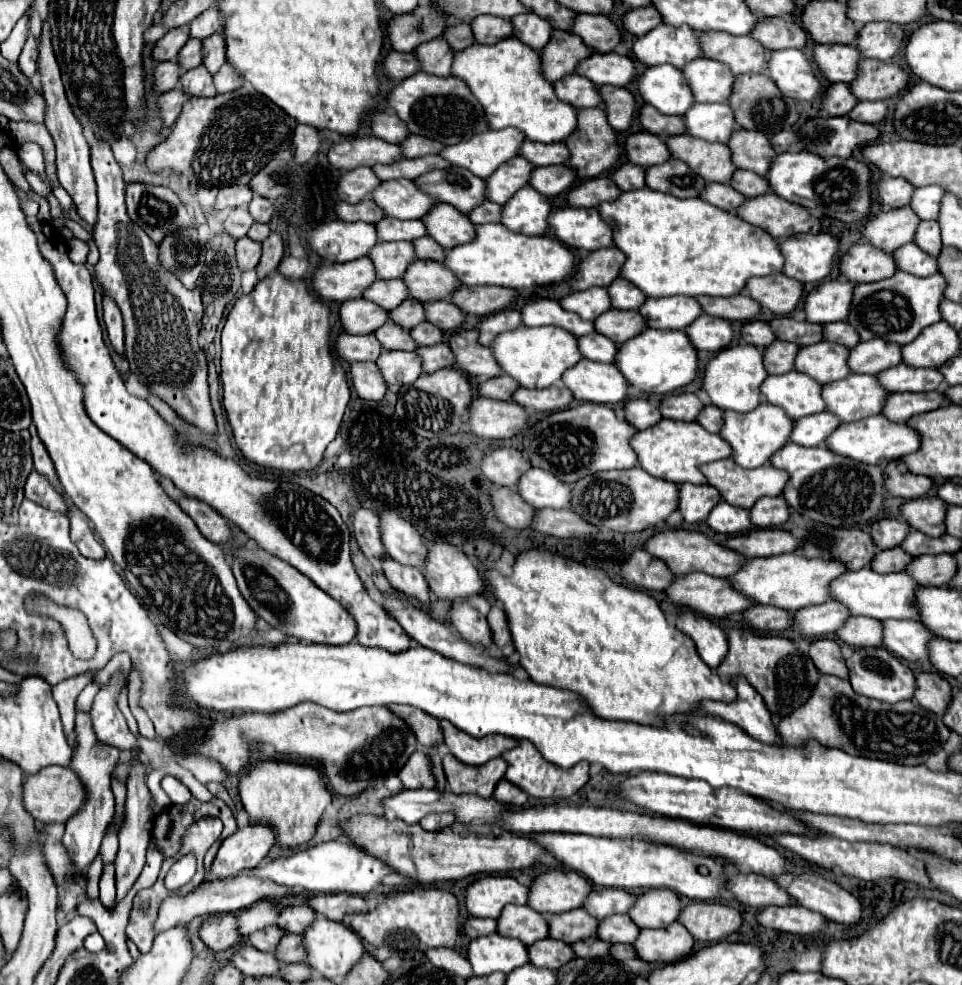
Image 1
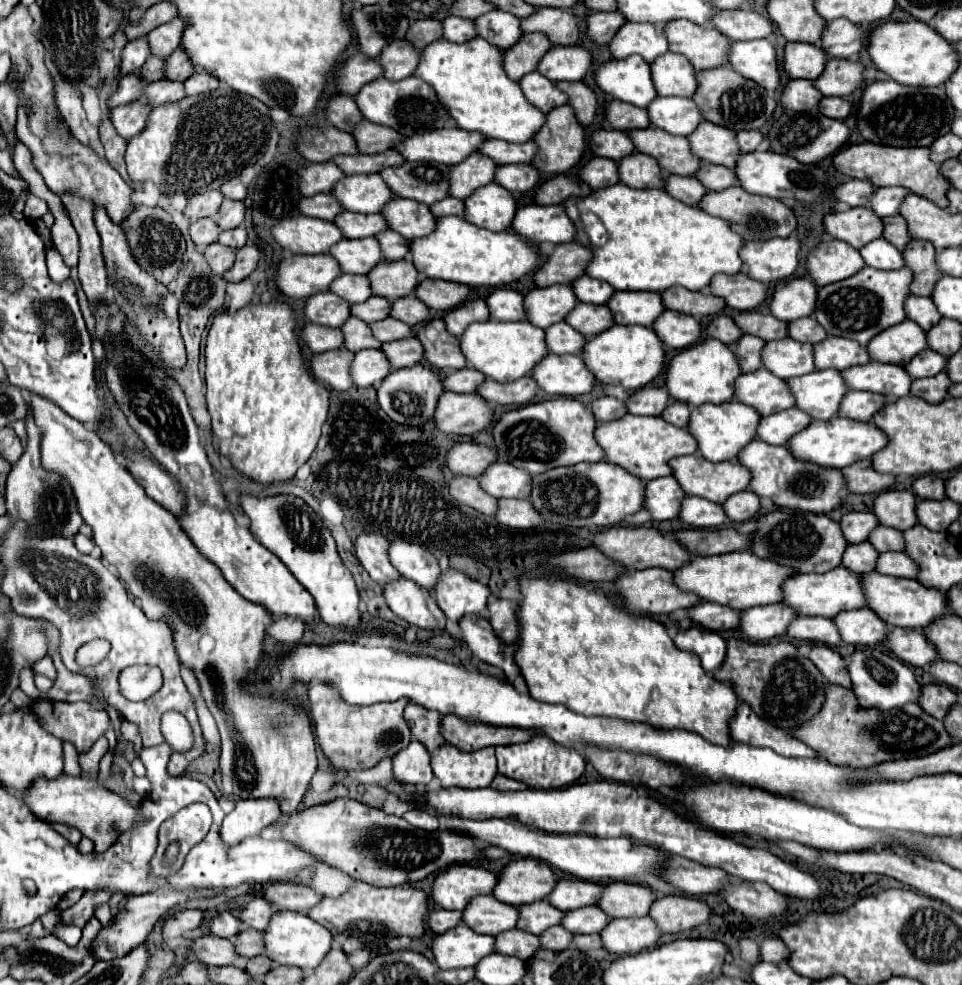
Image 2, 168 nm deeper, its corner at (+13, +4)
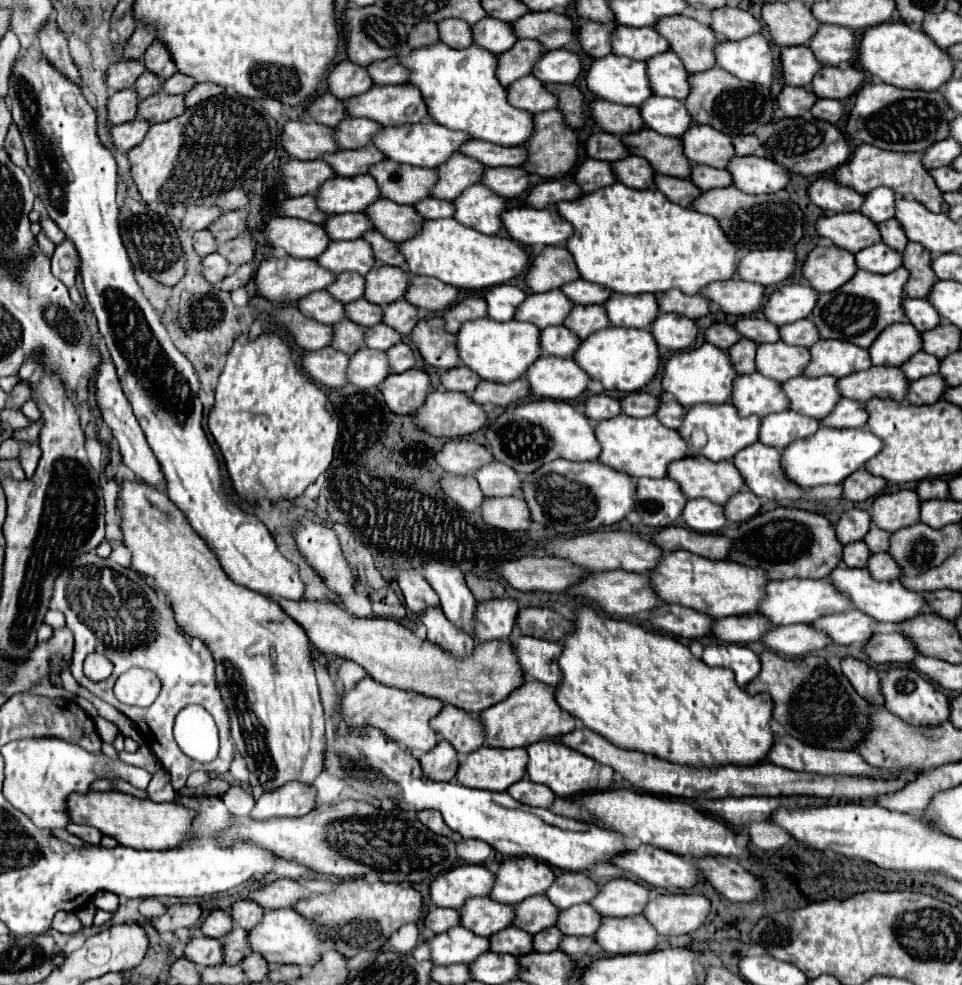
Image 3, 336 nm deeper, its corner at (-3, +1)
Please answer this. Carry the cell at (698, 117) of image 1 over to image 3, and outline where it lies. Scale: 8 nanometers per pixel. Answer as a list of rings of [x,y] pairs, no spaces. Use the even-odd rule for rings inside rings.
[[[654,95],[648,99],[648,103],[644,103],[644,107],[640,107],[640,113],[646,127],[658,131],[660,135],[682,137],[694,125],[694,119],[688,113],[684,101],[672,97]]]

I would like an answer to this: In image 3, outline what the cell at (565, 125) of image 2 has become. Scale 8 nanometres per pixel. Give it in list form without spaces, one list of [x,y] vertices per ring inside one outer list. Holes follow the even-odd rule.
[[[560,109],[554,111],[544,111],[544,113],[536,113],[534,115],[534,135],[528,139],[526,147],[528,147],[528,165],[526,171],[540,175],[544,179],[554,179],[558,175],[568,175],[576,161],[578,161],[578,135],[572,127],[566,125],[564,115]]]

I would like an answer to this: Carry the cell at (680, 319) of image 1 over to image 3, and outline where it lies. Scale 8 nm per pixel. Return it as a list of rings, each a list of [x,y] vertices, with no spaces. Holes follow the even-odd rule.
[[[612,295],[604,307],[614,327],[650,329],[660,315],[654,295]]]

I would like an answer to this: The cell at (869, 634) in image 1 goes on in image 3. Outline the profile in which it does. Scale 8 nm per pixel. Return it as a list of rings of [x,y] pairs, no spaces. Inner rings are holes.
[[[792,625],[792,627],[772,627],[768,637],[762,639],[762,643],[768,649],[774,649],[788,657],[806,655],[812,651],[820,651],[826,645],[832,643],[828,635],[820,629],[814,629],[812,625]]]

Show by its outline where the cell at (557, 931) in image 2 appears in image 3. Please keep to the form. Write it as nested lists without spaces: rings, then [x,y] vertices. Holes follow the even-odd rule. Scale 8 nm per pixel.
[[[552,927],[548,931],[540,931],[540,935],[534,935],[534,939],[536,939],[536,951],[556,951],[560,949],[564,933],[558,927]]]

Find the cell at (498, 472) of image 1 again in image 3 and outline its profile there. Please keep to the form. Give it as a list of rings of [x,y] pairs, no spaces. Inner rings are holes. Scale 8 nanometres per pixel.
[[[454,439],[442,447],[436,461],[450,475],[474,475],[480,467],[492,463],[494,457],[490,449],[478,445],[476,441]]]

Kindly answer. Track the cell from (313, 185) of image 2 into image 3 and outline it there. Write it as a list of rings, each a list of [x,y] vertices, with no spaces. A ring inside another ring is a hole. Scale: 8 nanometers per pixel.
[[[292,159],[282,167],[284,185],[290,195],[312,195],[316,193],[328,179],[336,177],[336,171],[324,161],[298,161]]]

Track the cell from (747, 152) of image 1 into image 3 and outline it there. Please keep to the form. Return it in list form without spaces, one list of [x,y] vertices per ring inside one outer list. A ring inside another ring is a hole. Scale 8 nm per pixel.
[[[694,125],[688,135],[680,137],[684,143],[684,155],[692,163],[704,163],[710,167],[726,169],[730,159],[736,157],[732,139],[708,125]]]

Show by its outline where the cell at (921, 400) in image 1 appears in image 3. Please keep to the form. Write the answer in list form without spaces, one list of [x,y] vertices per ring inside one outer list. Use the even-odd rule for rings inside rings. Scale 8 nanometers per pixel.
[[[840,399],[840,403],[836,405],[836,411],[832,411],[828,419],[822,419],[822,423],[832,425],[832,427],[864,427],[868,423],[866,403]]]

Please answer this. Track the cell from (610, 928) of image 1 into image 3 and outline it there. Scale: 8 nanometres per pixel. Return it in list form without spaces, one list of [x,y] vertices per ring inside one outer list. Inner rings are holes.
[[[588,903],[564,909],[560,913],[560,923],[556,923],[564,935],[594,935],[600,925],[602,915]]]

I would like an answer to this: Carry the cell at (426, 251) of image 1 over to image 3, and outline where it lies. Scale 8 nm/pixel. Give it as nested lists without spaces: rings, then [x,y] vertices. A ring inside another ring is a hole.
[[[370,231],[368,235],[364,235],[364,239],[368,243],[372,243],[372,251],[378,261],[382,261],[386,265],[394,265],[394,267],[400,267],[406,263],[406,257],[400,255],[398,243],[386,239],[380,231]]]

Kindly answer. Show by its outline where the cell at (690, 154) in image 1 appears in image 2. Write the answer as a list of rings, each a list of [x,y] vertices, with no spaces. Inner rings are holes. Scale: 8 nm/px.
[[[648,126],[644,130],[630,130],[628,138],[632,138],[636,152],[656,158],[660,168],[670,174],[692,176],[702,164],[700,158],[690,152],[690,144],[684,136],[672,136]]]

